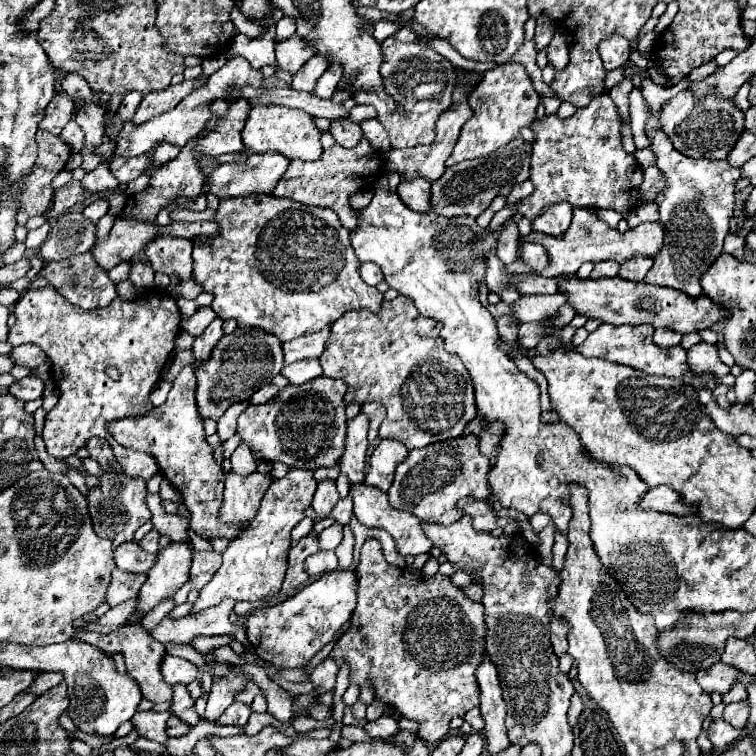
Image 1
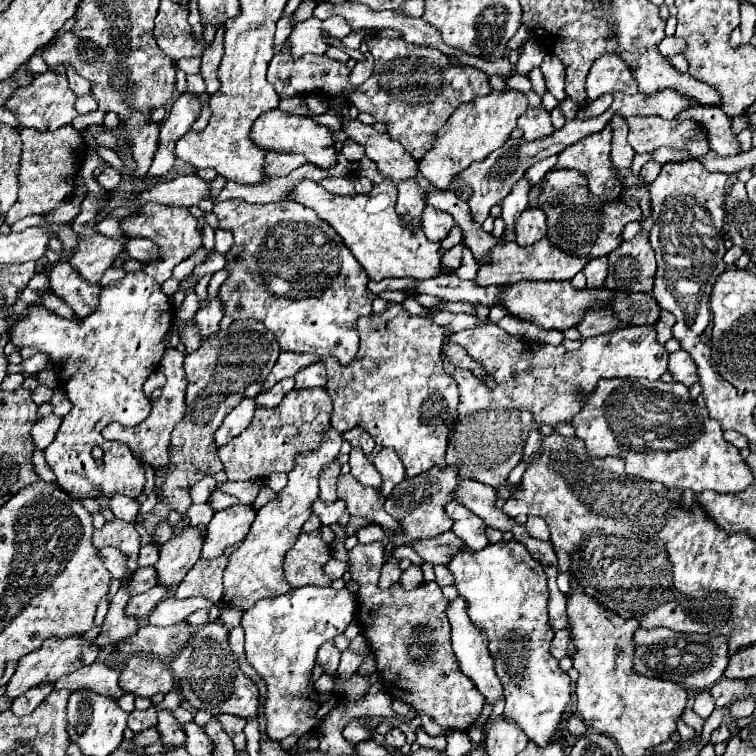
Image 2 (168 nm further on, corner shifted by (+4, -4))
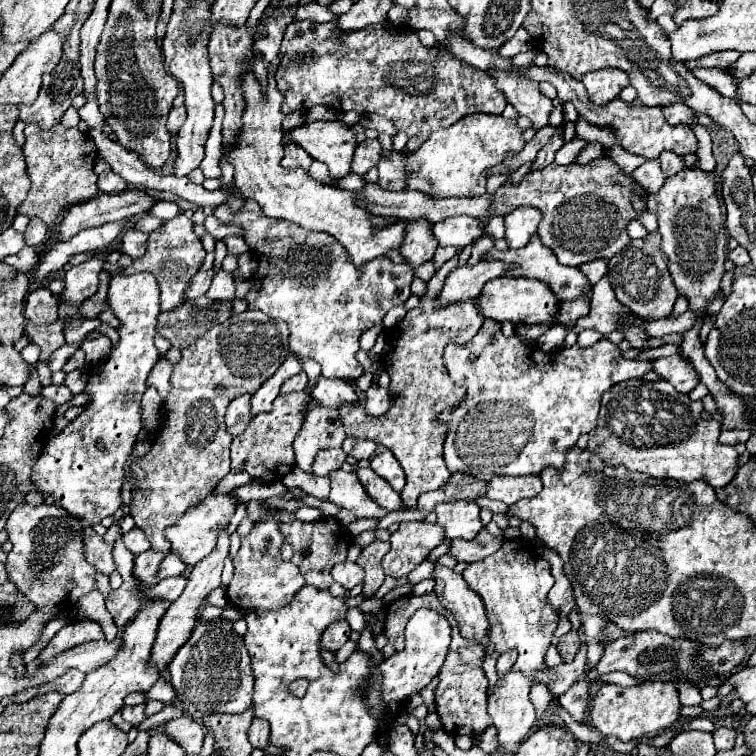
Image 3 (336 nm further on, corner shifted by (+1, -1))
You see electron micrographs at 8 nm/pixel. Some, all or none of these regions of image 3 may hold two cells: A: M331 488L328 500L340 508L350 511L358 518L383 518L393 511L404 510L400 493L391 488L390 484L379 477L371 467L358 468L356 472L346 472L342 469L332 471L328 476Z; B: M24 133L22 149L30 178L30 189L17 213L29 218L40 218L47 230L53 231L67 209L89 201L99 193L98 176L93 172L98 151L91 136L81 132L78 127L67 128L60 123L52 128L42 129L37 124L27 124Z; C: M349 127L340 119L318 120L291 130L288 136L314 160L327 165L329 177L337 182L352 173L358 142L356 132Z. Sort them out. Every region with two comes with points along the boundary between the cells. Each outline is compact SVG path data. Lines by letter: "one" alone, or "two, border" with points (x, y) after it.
A: two, border (356, 472), (358, 480), (366, 493), (387, 513)
B: one
C: one

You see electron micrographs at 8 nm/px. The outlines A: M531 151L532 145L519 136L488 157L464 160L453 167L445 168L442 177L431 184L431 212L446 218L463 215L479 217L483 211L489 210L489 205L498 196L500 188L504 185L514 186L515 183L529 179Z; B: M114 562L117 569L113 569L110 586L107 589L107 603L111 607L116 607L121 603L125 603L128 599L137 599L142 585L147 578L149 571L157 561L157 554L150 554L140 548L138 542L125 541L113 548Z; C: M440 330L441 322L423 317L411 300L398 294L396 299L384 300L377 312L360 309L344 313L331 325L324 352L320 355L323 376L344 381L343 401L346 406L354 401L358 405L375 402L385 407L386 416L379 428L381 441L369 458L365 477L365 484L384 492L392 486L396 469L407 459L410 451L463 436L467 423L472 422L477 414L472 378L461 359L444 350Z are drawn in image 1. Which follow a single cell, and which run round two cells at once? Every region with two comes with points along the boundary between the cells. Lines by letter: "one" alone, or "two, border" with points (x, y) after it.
A: one
B: two, border (117, 569), (132, 572), (146, 573)
C: two, border (381, 440), (384, 438), (399, 440), (407, 448), (408, 452)

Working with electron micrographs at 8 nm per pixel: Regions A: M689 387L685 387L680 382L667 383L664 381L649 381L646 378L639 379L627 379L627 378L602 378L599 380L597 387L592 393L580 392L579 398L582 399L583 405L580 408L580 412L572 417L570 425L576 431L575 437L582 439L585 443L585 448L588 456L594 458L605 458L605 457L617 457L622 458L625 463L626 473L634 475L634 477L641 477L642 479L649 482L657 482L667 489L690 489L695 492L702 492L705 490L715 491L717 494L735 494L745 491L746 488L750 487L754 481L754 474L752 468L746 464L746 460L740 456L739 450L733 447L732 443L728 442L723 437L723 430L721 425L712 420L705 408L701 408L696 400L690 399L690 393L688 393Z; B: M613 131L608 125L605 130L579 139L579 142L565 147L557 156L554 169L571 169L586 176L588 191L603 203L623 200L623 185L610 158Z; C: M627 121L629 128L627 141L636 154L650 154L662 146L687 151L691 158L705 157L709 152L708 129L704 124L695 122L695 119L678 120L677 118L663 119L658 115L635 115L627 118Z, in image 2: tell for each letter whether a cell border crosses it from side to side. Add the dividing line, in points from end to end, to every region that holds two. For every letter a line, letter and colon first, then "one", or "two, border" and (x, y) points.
A: one
B: one
C: one

